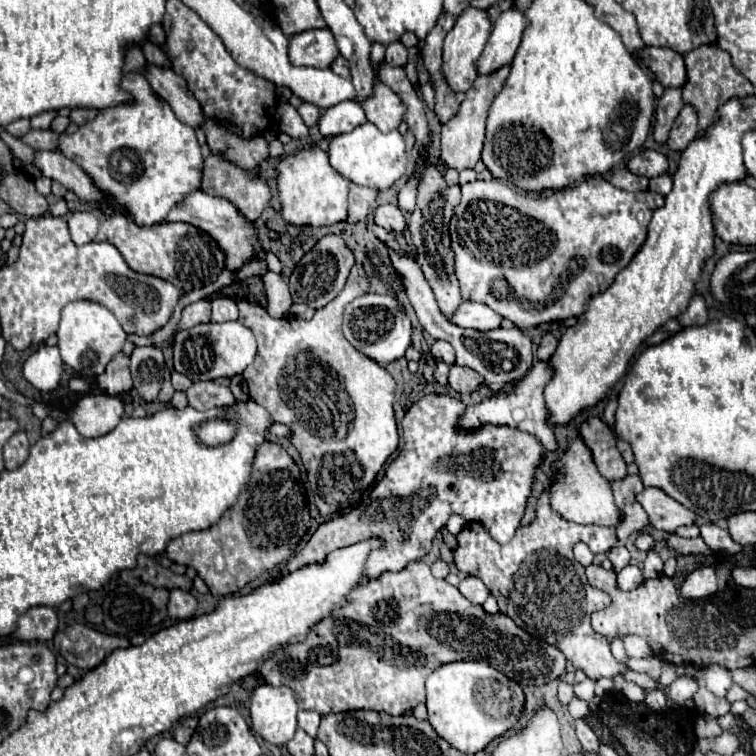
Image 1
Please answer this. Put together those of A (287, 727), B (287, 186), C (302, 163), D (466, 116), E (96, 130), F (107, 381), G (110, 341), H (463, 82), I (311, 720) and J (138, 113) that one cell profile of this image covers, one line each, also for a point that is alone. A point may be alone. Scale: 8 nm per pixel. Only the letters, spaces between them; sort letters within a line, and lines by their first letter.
A
B C
D
E J
F
G
H
I

